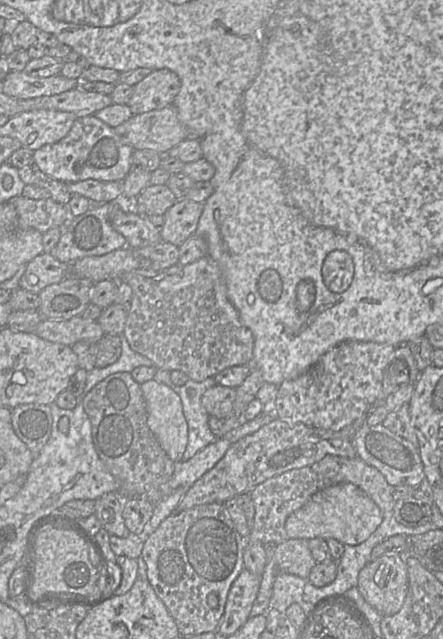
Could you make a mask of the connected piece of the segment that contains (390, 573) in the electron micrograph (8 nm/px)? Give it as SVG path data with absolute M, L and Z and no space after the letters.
M385 553L371 559L360 571L358 590L382 616L396 614L405 601L409 580L404 556Z

